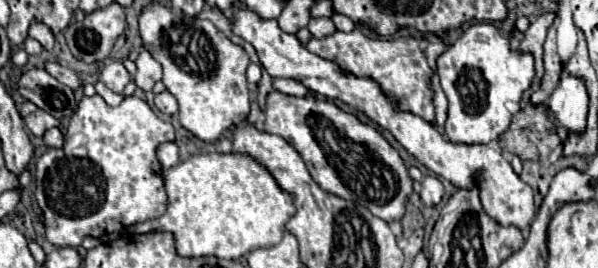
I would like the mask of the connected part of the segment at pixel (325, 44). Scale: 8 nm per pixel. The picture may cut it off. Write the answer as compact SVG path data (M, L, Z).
M358 29L350 33L336 31L324 39L310 39L306 49L322 59L328 59L340 67L344 73L352 73L356 77L374 79L380 89L396 103L398 111L408 111L422 117L428 123L434 123L434 105L426 79L430 79L432 69L426 63L426 57L420 49L418 39L400 37L400 39L368 39Z

